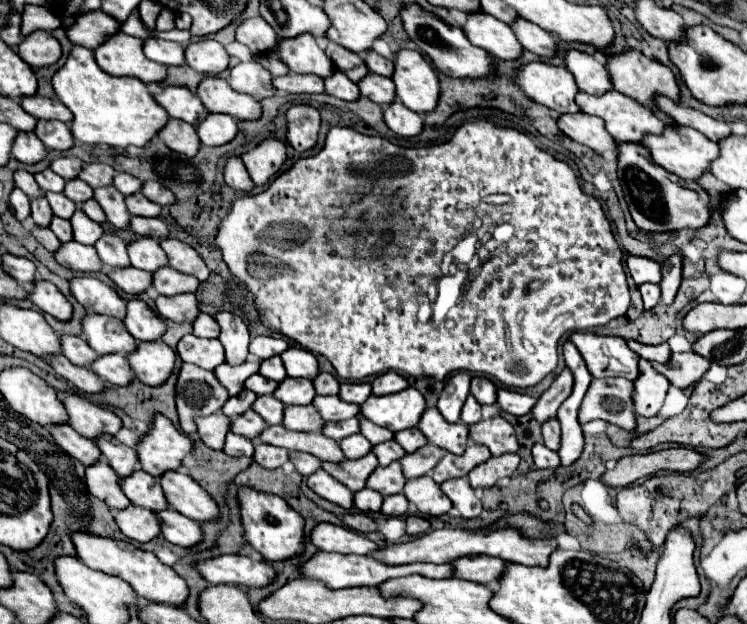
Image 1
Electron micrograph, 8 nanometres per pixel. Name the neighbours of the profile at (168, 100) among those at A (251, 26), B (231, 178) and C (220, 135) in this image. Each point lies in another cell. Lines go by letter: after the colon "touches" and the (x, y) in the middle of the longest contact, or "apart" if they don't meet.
A: apart
B: apart
C: touches (202, 119)

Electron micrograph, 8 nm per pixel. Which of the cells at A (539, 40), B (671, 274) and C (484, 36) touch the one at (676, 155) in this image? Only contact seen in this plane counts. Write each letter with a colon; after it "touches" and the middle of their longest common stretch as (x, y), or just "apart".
A: apart
B: apart
C: apart

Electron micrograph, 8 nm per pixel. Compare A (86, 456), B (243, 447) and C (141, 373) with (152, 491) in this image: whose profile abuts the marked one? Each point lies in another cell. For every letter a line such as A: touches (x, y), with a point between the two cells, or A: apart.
A: apart
B: apart
C: apart

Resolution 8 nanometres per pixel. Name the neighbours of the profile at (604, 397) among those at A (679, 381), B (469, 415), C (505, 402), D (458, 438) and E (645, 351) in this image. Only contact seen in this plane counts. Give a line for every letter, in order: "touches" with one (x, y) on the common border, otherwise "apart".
A: apart
B: apart
C: apart
D: apart
E: apart

